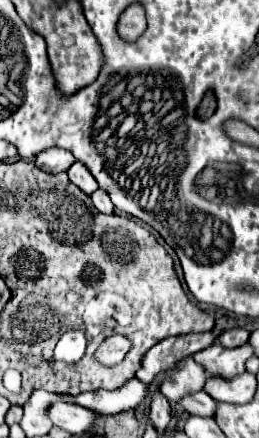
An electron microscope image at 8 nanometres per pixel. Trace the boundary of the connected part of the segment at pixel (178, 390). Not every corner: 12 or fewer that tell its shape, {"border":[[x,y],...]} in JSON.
{"border":[[184,357],[168,373],[160,391],[168,401],[200,391],[204,367]]}

